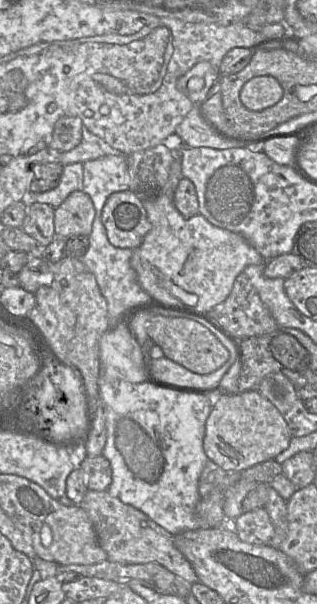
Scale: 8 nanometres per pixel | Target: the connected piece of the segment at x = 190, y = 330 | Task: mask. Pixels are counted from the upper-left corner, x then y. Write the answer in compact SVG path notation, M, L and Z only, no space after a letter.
M155 316L146 322L146 332L165 357L195 373L211 373L230 356L228 349L206 326L190 317Z

